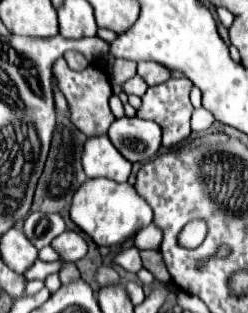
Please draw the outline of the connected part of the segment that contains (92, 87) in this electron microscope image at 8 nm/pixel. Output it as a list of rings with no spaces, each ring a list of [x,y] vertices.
[[[59,58],[53,66],[53,74],[57,78],[57,86],[59,90],[65,94],[67,102],[69,102],[69,112],[71,112],[71,122],[81,130],[85,132],[87,136],[103,136],[107,134],[107,128],[111,126],[111,122],[115,120],[111,108],[109,108],[109,96],[113,94],[111,90],[111,84],[109,84],[109,78],[107,74],[103,72],[103,68],[99,68],[97,64],[89,64],[87,70],[83,72],[73,72],[65,58]]]

